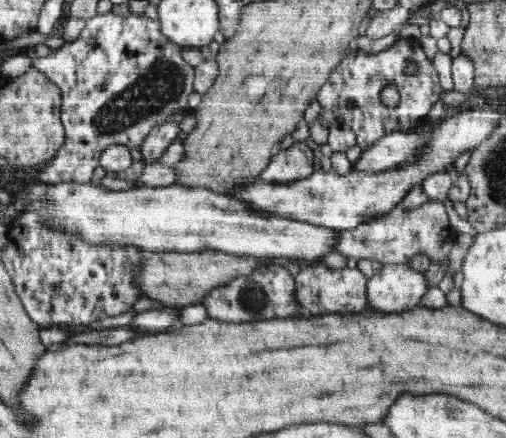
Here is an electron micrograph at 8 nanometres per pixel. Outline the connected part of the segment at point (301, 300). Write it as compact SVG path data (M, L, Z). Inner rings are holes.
M320 261L301 269L294 277L295 300L308 316L359 313L369 308L366 298L367 280L358 267L332 269Z

